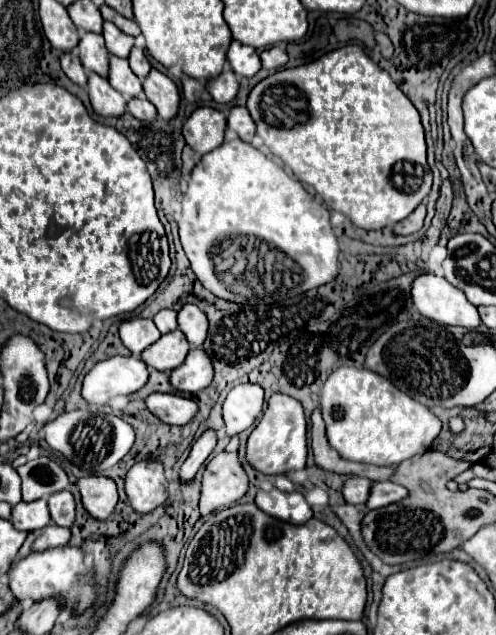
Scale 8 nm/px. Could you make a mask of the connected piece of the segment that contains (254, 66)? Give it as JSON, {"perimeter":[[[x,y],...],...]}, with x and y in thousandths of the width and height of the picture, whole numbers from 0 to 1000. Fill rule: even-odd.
{"perimeter":[[[466,65],[458,77],[458,96],[466,109],[486,121],[510,121],[526,109],[526,93],[522,93],[518,77],[478,68],[478,65]]]}

